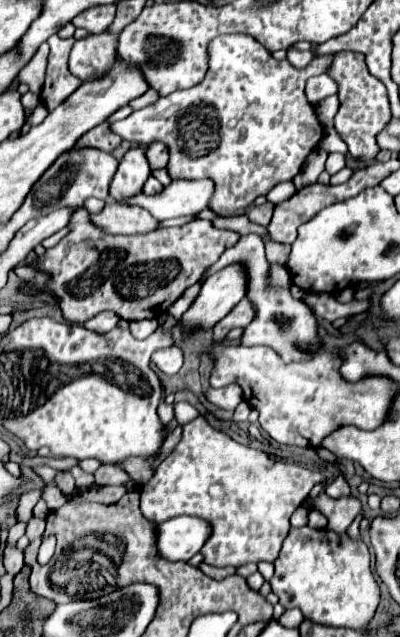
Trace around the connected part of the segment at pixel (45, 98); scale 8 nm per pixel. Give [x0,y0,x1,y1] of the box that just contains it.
[41,35,81,111]

